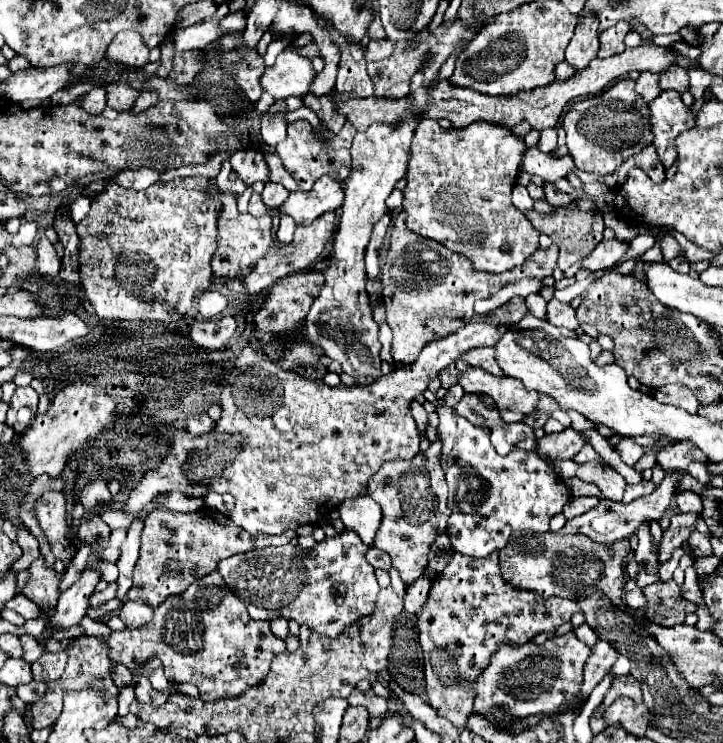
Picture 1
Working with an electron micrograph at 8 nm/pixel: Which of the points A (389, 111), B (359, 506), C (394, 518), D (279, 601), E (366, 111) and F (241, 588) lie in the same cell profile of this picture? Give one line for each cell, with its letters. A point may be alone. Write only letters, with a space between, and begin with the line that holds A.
A E
B
C
D F

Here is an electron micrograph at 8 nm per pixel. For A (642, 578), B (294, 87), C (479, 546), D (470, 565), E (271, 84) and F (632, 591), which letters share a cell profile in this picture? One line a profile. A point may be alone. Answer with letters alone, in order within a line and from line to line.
A
B E
C
D
F

